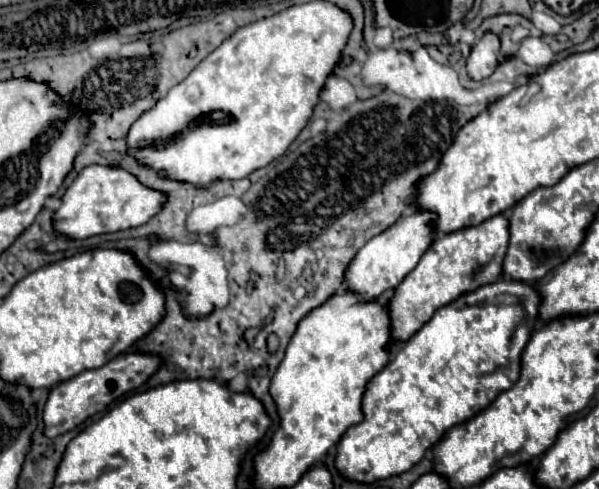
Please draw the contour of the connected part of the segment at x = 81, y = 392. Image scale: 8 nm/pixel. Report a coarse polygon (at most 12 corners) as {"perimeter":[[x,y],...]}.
{"perimeter":[[120,354],[50,390],[44,436],[80,426],[158,370]]}

